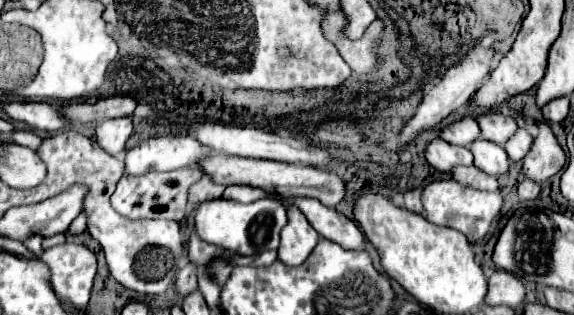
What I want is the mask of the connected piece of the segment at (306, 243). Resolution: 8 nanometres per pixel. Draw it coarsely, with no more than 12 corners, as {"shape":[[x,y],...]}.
{"shape":[[294,206],[280,234],[278,260],[300,266],[320,234]]}

